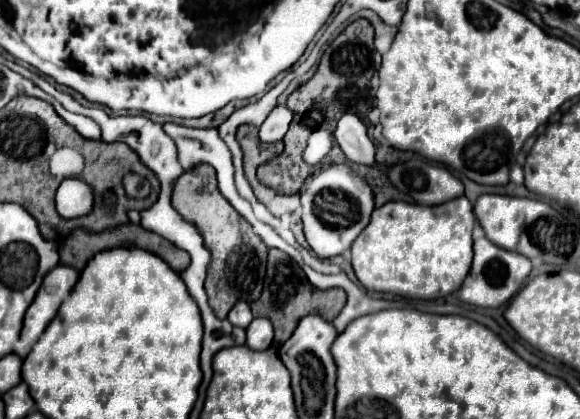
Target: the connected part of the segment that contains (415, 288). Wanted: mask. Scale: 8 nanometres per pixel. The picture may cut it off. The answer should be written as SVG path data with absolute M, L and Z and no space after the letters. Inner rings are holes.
M466 196L454 198L438 206L408 204L408 202L388 202L372 212L370 224L352 242L352 268L356 278L366 290L392 292L406 298L434 300L442 298L460 288L464 276L472 262L472 228L474 228L472 204Z

